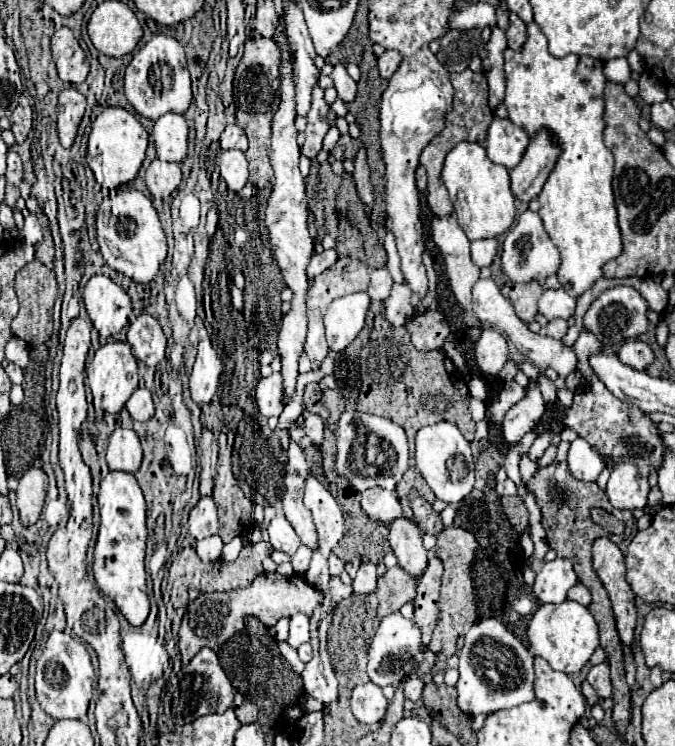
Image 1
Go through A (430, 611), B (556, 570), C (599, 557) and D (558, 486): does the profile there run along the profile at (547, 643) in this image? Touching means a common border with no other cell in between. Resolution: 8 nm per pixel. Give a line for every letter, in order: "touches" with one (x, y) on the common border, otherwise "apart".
A: apart
B: touches (553, 603)
C: apart
D: touches (596, 623)

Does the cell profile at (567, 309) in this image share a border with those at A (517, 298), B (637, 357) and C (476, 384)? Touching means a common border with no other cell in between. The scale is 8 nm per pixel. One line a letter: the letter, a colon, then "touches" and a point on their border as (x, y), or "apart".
A: touches (538, 301)
B: apart
C: apart

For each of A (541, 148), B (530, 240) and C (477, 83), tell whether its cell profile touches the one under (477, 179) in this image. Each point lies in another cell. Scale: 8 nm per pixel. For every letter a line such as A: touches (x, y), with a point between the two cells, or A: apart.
A: touches (509, 185)
B: touches (510, 227)
C: touches (443, 164)

